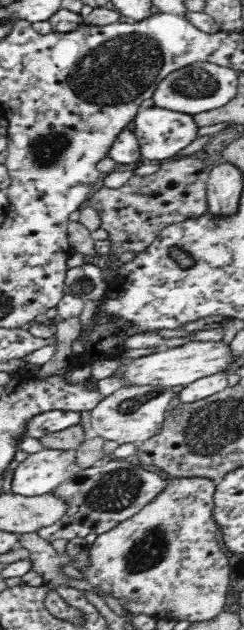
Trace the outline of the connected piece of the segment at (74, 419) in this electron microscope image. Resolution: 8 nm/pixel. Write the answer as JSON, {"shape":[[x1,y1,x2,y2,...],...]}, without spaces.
{"shape":[[47,410,45,413,37,414,26,424,26,435,35,439,80,425,79,412,65,410]]}

